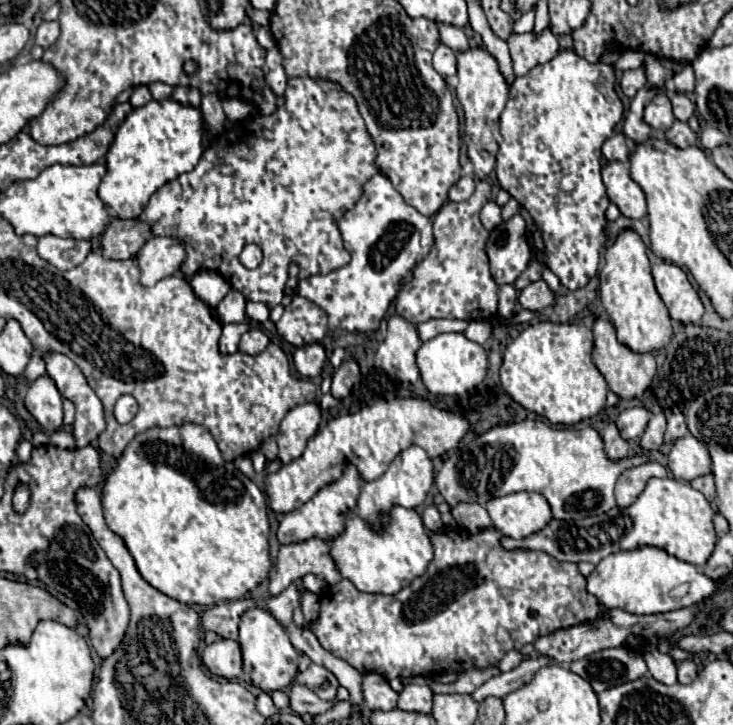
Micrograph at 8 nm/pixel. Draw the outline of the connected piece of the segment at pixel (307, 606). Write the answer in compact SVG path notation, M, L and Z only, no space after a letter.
M302 591L302 611L304 611L304 619L314 621L318 617L318 609L320 609L318 595L316 593L310 593L310 591Z

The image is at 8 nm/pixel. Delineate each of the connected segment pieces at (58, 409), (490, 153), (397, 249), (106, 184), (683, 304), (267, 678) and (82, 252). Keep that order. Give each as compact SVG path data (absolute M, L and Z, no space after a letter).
M48 375L36 379L24 399L30 415L48 431L62 427L62 395Z
M470 49L466 53L456 53L456 57L458 57L458 79L460 79L456 87L456 95L464 109L464 119L466 119L464 131L470 137L468 159L474 165L474 177L478 181L478 179L486 179L494 171L498 145L502 141L498 119L508 99L508 85L498 69L496 59L488 51Z
M378 173L364 185L364 195L354 205L354 209L350 209L338 221L338 229L342 233L346 251L350 251L350 255L352 255L350 263L336 271L330 271L328 275L312 275L308 279L302 279L298 283L298 295L306 297L308 301L316 303L318 307L322 307L326 311L330 329L342 327L352 333L354 331L376 331L382 317L386 315L392 299L400 291L404 277L428 255L428 251L434 243L432 221L428 217L424 217L422 213L418 213L414 207L410 207L402 199L402 195L394 189L390 179L386 179L386 175L382 175L382 173Z
M172 99L150 101L126 117L106 153L106 175L100 183L98 197L120 219L136 219L150 195L180 173L192 171L202 155L202 111L180 105Z
M654 263L652 277L656 283L656 291L662 297L664 305L670 311L670 317L680 323L698 323L704 315L704 305L690 285L686 273L674 263Z
M248 609L240 619L240 635L238 643L244 655L244 681L262 689L264 693L272 693L276 689L288 687L298 671L298 651L292 647L286 629L278 619L274 619L266 609Z
M44 235L38 239L38 255L58 269L70 269L80 265L92 251L90 241Z

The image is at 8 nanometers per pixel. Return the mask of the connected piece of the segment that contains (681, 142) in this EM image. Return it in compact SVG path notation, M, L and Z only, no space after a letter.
M676 121L664 135L666 135L666 141L672 143L674 147L678 147L678 149L686 149L686 147L694 145L696 139L698 139L696 133L682 121Z

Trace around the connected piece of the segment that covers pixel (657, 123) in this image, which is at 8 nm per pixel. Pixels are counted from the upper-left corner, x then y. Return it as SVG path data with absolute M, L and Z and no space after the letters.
M658 93L658 95L644 107L642 119L644 119L646 125L650 125L652 129L658 129L658 131L666 131L666 129L674 123L672 105L670 105L670 99L666 97L666 93Z

